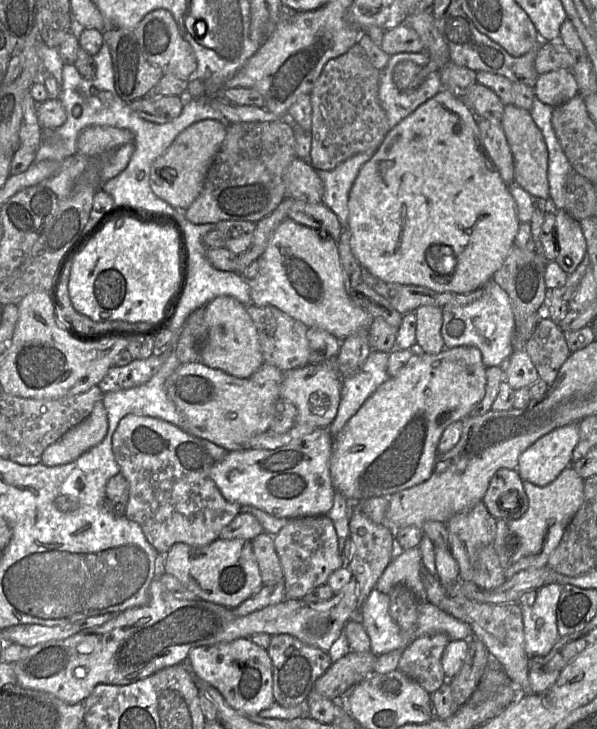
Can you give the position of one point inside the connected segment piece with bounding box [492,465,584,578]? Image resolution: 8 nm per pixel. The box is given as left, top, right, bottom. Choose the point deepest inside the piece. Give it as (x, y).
(527, 542)

